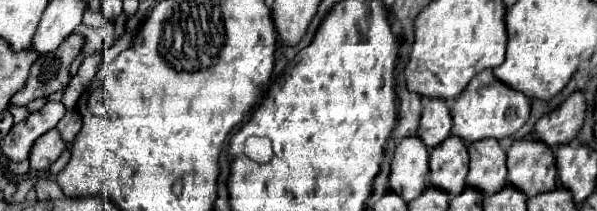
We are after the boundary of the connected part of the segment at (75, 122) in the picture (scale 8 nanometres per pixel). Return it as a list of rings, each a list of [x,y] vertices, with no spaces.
[[[68,110],[68,112],[64,114],[64,118],[58,122],[56,128],[58,128],[62,140],[64,140],[66,144],[70,144],[76,138],[76,134],[80,132],[80,128],[82,128],[82,120],[80,120],[80,116],[78,116],[76,110]]]

